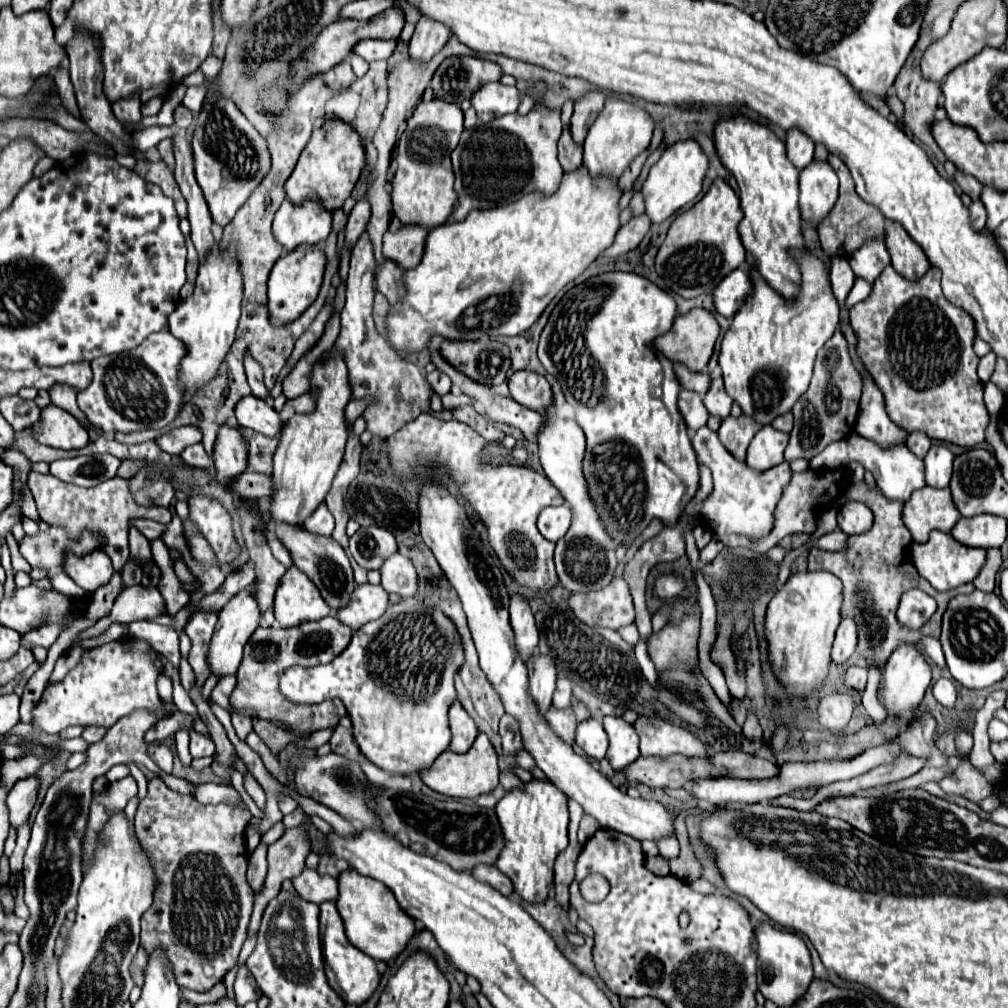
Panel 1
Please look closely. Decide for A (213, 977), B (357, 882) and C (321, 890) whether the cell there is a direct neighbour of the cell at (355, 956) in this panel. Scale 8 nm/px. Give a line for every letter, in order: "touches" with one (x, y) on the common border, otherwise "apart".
A: apart
B: touches (346, 935)
C: touches (327, 901)

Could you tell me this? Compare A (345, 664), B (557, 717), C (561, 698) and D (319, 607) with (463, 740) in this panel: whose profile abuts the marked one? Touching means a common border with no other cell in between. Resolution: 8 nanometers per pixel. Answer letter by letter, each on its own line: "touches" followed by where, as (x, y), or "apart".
A: touches (448, 723)
B: apart
C: apart
D: apart

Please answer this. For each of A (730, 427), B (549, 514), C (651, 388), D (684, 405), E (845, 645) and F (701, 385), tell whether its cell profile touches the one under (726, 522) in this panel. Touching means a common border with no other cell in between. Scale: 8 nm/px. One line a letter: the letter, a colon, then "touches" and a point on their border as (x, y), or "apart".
A: touches (726, 447)
B: apart
C: touches (694, 449)
D: touches (698, 429)
E: apart
F: apart

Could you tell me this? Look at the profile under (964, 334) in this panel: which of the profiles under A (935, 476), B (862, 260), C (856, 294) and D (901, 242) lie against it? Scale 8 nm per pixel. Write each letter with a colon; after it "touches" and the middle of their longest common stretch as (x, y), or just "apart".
A: touches (940, 441)
B: touches (880, 273)
C: touches (862, 299)
D: touches (908, 279)

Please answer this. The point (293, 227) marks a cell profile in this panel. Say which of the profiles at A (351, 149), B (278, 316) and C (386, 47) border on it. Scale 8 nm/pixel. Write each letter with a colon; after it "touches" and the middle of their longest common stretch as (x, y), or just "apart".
A: touches (312, 200)
B: touches (303, 243)
C: apart

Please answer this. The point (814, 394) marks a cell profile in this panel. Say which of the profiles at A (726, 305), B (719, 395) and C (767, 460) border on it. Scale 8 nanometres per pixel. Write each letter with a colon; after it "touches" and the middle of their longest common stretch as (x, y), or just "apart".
A: apart
B: apart
C: touches (786, 447)

